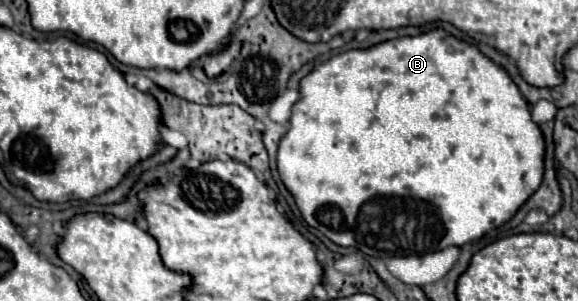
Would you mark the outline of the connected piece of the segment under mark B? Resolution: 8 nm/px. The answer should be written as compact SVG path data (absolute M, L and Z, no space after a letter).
M443 28L425 32L421 36L405 36L387 40L367 50L349 50L333 56L329 62L315 66L315 70L301 80L301 100L293 106L291 126L281 138L277 166L283 184L295 196L295 202L309 226L317 228L331 242L339 246L353 246L367 256L391 258L391 256L423 256L449 246L463 246L479 240L485 232L509 222L525 200L541 186L543 180L543 156L545 138L539 126L531 118L527 100L521 96L517 84L511 80L505 68L491 62L479 48L467 44Z

